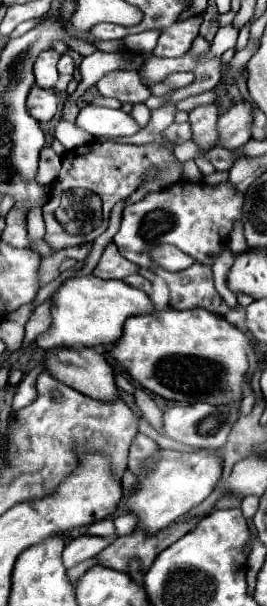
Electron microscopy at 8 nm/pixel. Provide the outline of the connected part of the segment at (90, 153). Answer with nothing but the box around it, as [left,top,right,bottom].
[42,141,174,249]

